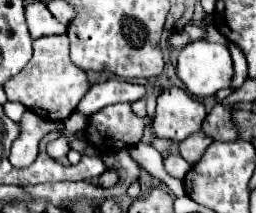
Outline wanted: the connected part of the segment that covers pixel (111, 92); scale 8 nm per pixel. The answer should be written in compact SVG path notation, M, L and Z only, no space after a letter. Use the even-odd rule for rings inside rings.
M107 80L103 84L93 84L93 88L79 102L77 112L91 116L95 110L101 110L107 104L115 102L137 102L147 96L147 86L131 84L125 80Z

